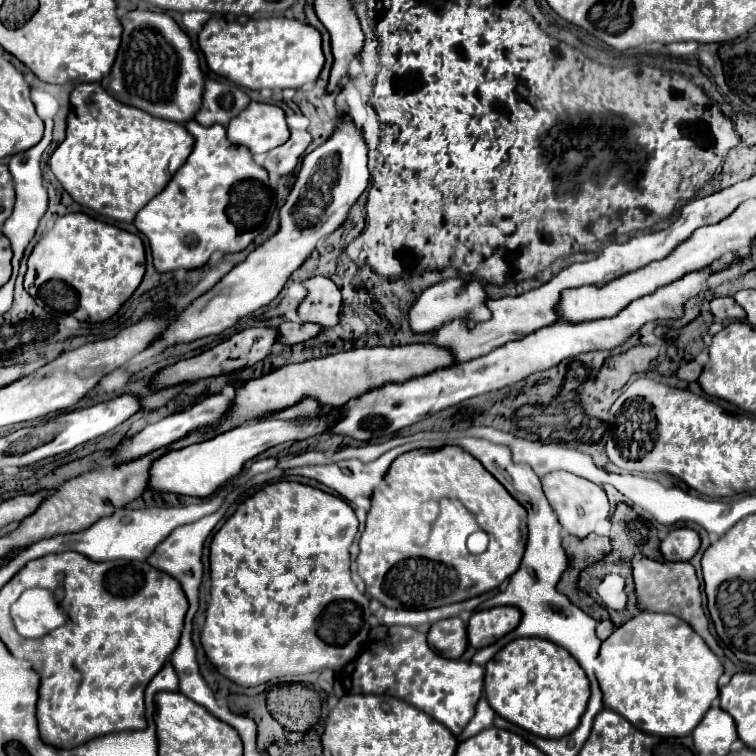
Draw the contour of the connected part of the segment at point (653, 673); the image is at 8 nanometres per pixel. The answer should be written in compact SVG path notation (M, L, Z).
M642 612L602 642L594 674L604 694L604 706L624 716L640 732L686 736L718 698L722 664L684 620L672 614Z

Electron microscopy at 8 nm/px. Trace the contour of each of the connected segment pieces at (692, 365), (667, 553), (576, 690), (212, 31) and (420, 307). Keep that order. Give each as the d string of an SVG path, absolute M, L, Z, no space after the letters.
M682 362L680 364L680 368L676 370L676 376L680 378L680 380L686 380L686 382L694 382L694 380L698 380L698 376L700 376L700 370L702 370L702 366L698 364L698 362Z
M674 528L660 544L664 560L690 560L700 548L700 536L690 528Z
M516 638L486 664L484 692L492 710L504 720L542 738L562 738L576 730L590 684L568 650L544 638Z
M284 16L248 20L246 24L210 18L198 34L198 44L212 72L250 90L300 88L316 80L324 66L320 32Z
M462 278L442 280L438 284L428 286L418 296L418 300L412 304L412 308L408 312L410 330L414 334L434 334L444 324L450 324L454 320L464 320L464 322L468 322L468 328L472 328L478 322L490 320L490 310L486 308L486 302L488 302L488 294L478 280L472 280L472 282L464 282Z

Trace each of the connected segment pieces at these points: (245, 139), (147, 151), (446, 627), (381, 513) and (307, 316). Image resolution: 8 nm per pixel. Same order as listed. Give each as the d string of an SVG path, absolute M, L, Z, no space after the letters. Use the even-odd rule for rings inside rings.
M250 102L228 124L228 138L246 146L252 154L270 152L290 136L282 108L266 102Z
M100 82L78 84L70 94L72 110L64 142L50 158L54 176L82 206L118 222L132 222L136 212L160 194L194 148L192 134L178 122L156 118L112 98Z
M458 616L438 620L428 630L428 644L444 658L460 658L468 646L466 624Z
M444 446L444 448L436 448L436 450L412 450L412 452L406 452L402 456L398 456L390 470L386 472L382 484L372 492L372 498L370 498L372 506L368 510L368 518L366 518L366 528L360 536L360 554L358 554L358 574L364 578L366 582L366 594L370 594L372 598L376 598L378 602L382 602L384 606L388 608L402 608L402 610L426 610L426 608L436 608L436 606L446 606L446 604L454 604L454 602L464 602L468 598L474 598L478 594L484 594L492 588L498 588L508 576L512 576L512 572L516 572L516 568L520 566L520 560L522 560L522 554L524 554L524 544L526 544L526 536L528 536L528 530L526 530L526 512L524 508L508 494L508 490L474 458L470 456L468 452L464 452L460 446ZM476 530L484 530L490 538L490 544L488 544L488 550L484 554L470 554L468 548L466 548L466 538L476 532Z
M326 276L308 278L304 286L308 288L308 296L298 308L300 320L324 326L336 326L340 322L340 310L342 310L342 294L338 286Z

